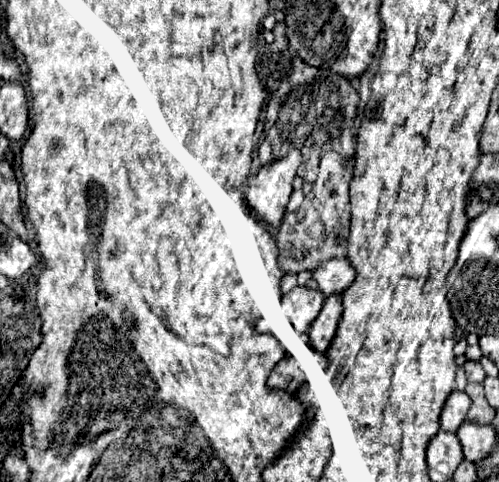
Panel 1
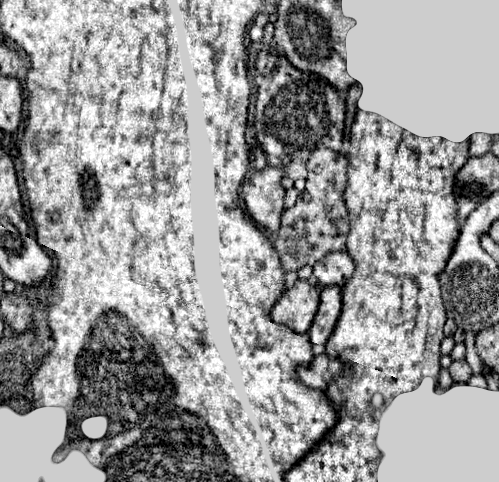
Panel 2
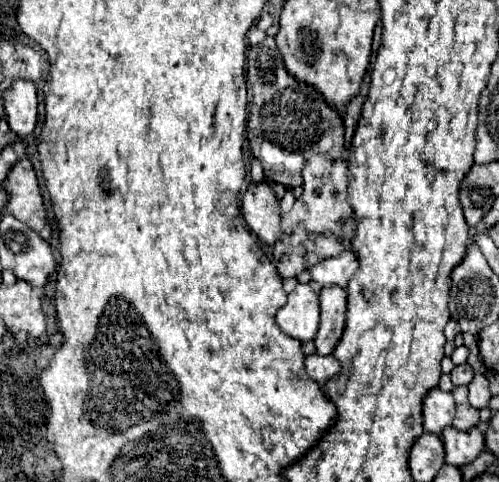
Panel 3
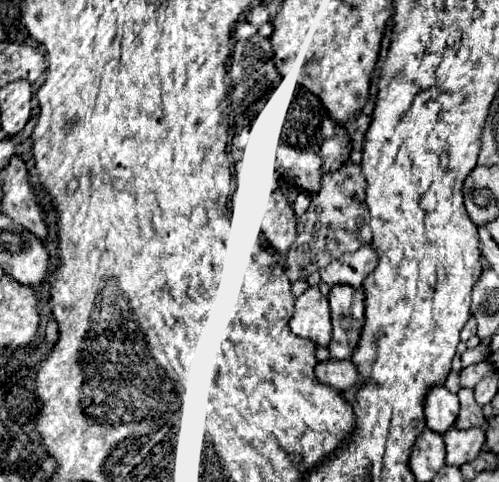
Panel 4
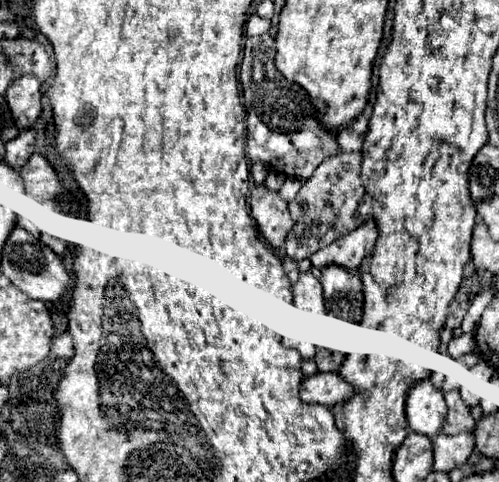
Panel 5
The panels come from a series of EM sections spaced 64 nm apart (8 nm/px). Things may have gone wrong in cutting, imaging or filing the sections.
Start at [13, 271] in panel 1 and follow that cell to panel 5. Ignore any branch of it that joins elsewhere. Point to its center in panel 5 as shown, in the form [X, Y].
[40, 272]

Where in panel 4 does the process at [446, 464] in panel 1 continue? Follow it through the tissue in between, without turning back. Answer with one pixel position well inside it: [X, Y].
[428, 455]

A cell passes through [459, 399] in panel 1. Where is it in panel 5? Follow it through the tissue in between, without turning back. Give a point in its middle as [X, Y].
[426, 408]

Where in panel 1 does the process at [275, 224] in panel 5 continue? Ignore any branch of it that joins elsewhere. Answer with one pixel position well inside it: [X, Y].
[268, 192]

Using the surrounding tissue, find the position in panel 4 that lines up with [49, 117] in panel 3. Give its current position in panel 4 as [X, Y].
[41, 115]

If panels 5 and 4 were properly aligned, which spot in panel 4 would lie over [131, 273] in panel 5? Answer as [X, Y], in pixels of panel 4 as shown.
[125, 258]

